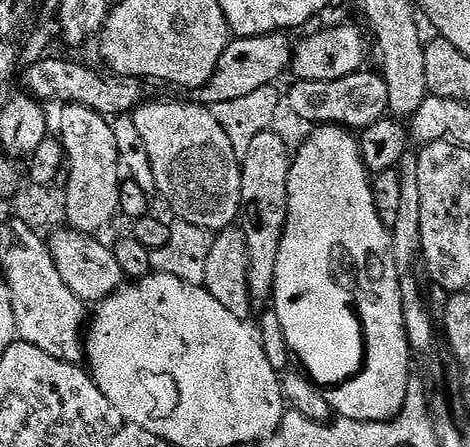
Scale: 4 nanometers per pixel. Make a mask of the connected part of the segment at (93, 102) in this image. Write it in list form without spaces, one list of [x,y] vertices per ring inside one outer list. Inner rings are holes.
[[[46,57],[24,70],[24,87],[33,97],[41,101],[57,99],[59,103],[85,105],[91,110],[114,119],[139,108],[148,96],[147,89],[138,77],[120,77],[111,73],[103,77],[93,69],[65,59]]]

